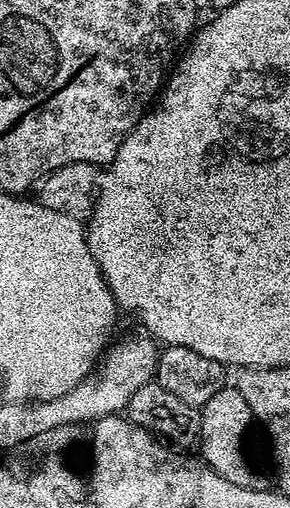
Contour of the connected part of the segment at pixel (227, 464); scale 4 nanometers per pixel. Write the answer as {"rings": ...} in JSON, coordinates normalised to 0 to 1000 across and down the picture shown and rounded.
{"rings":[[[807,762],[755,766],[686,807],[690,848],[683,854],[686,898],[741,931],[766,935],[810,955],[866,957],[869,923],[855,917],[855,900],[841,894],[841,866],[855,860],[855,843],[876,837],[876,823],[848,785]]]}

